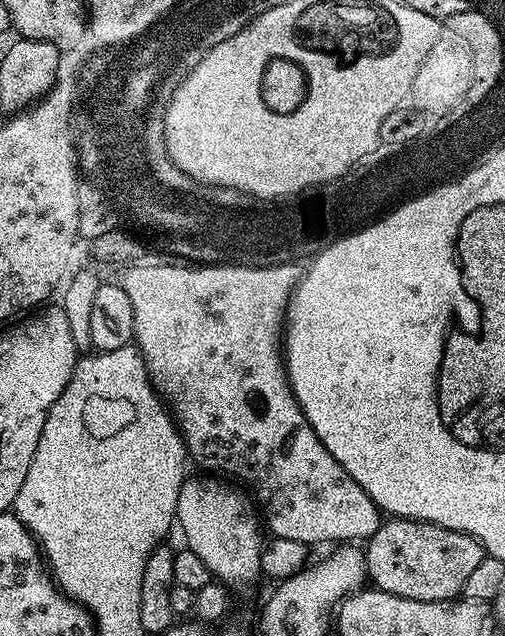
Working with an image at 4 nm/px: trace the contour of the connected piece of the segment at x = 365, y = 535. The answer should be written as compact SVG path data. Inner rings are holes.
M165 262L161 266L133 266L126 269L122 273L121 283L125 294L129 294L129 302L133 302L133 326L135 327L135 338L133 341L134 347L138 348L139 355L142 356L147 373L151 379L151 383L160 397L169 405L169 411L175 417L175 424L179 428L180 434L183 436L183 444L187 448L187 455L192 461L195 460L200 464L200 469L206 470L211 474L222 474L224 477L232 478L236 476L239 480L244 480L249 487L255 491L254 499L257 501L258 507L261 509L262 515L265 517L266 527L271 527L270 535L272 537L280 536L281 538L293 538L293 542L301 542L308 546L314 544L323 544L326 540L339 540L335 542L366 542L370 540L374 532L379 529L381 523L381 509L373 502L373 498L369 498L369 494L365 494L365 490L361 490L361 486L357 486L357 482L353 482L353 478L343 469L341 462L337 462L333 458L333 454L329 454L329 450L325 450L325 446L321 442L321 438L317 438L317 434L313 430L313 426L309 426L309 422L305 418L305 414L301 410L301 406L297 402L297 398L291 389L291 383L287 380L287 369L285 367L285 352L281 347L281 341L285 336L285 321L287 319L287 306L291 302L291 295L295 293L295 288L301 279L301 268L298 263L290 264L269 264L257 268L250 268L249 266L241 266L240 264L209 264L206 266L188 266L183 262Z

